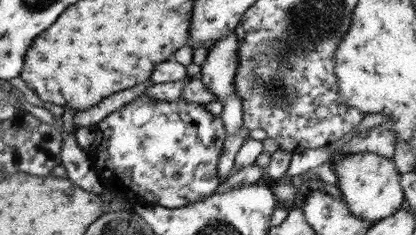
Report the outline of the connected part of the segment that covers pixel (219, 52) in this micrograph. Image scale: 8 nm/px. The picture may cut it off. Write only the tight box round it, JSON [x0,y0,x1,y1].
[201,30,239,104]

